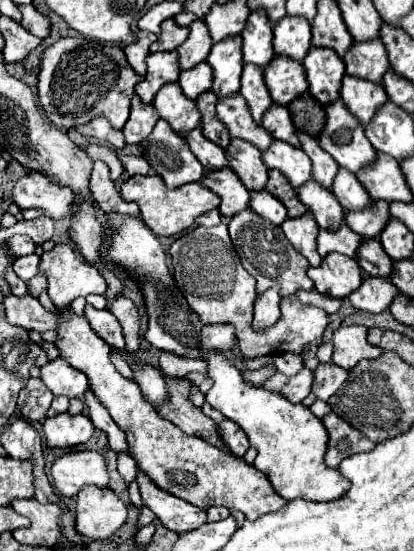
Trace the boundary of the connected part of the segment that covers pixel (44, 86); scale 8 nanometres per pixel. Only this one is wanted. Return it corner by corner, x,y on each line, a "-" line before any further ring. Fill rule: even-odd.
82,36
60,38
44,52
42,58
42,68
38,76
40,106
48,120
64,130
82,126
98,116
108,118
112,128
120,130
128,120
134,86
140,80
142,76
136,74
126,62
122,48
96,40
86,40

